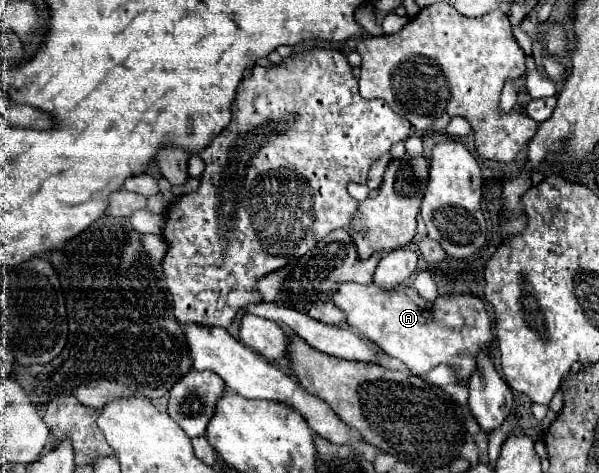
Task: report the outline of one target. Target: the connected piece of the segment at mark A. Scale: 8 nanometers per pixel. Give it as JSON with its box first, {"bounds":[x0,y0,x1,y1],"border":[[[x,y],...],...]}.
{"bounds":[334,283,494,385],"border":[[[344,283],[334,295],[334,303],[346,313],[350,327],[356,327],[358,331],[366,333],[370,341],[374,341],[390,357],[402,361],[408,367],[408,371],[412,371],[414,375],[424,375],[438,365],[448,365],[454,369],[458,383],[466,385],[470,377],[478,371],[476,365],[478,353],[490,355],[490,347],[494,341],[494,331],[492,331],[494,321],[490,319],[488,305],[476,295],[444,295],[438,297],[434,303],[426,303],[416,295],[412,287],[404,287],[404,285],[392,291],[380,291],[380,287],[376,287],[374,283],[372,285]]]}

